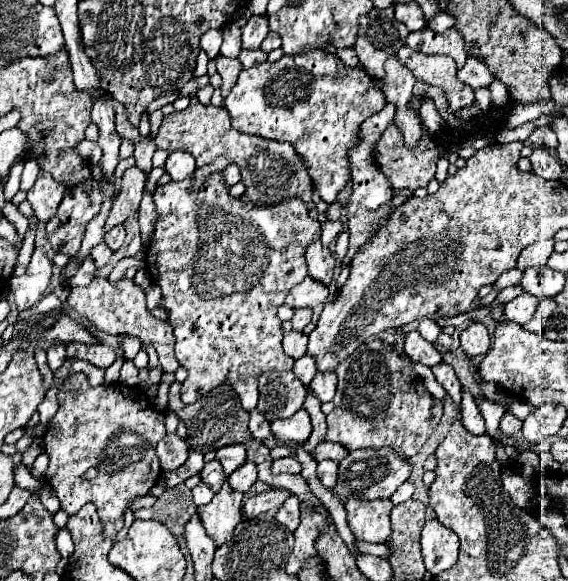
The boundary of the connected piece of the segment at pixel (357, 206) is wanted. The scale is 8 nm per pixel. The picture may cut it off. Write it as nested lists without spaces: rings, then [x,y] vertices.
[[[386,105],[380,113],[376,113],[374,117],[368,117],[362,123],[362,129],[358,129],[358,145],[354,145],[354,149],[350,149],[350,175],[352,175],[352,197],[348,201],[348,233],[350,233],[350,249],[342,261],[342,265],[348,265],[354,257],[354,253],[374,235],[374,231],[378,231],[386,219],[388,213],[392,211],[390,207],[390,199],[392,199],[392,189],[390,189],[390,181],[384,177],[382,169],[378,169],[376,161],[374,161],[374,145],[378,145],[382,133],[386,127],[390,127],[394,119],[394,105]]]

